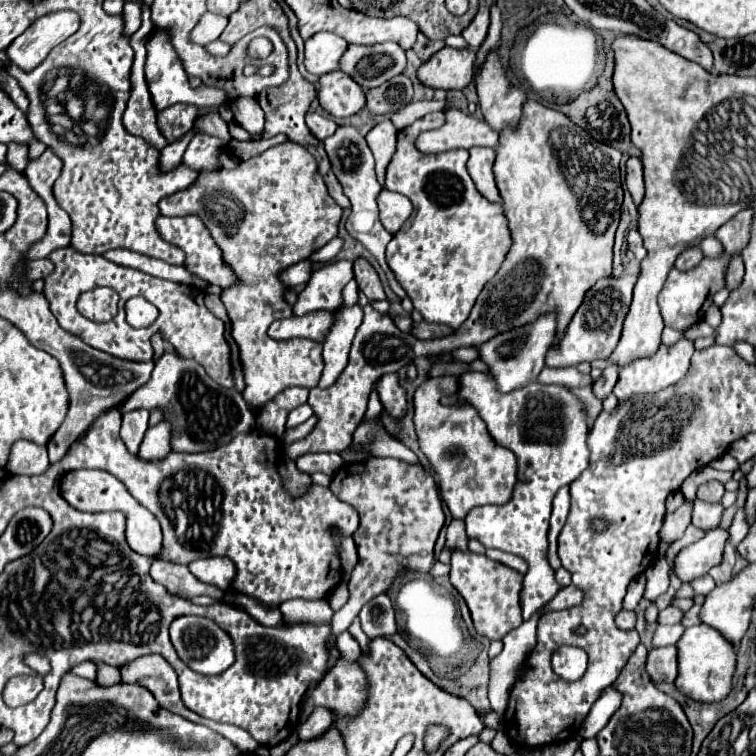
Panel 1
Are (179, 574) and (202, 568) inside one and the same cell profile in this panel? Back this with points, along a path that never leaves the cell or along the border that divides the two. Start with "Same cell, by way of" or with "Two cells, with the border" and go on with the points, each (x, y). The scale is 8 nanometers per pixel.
Two cells, with the border (188, 565), (189, 571), (199, 581), (215, 585), (215, 587), (224, 592)

